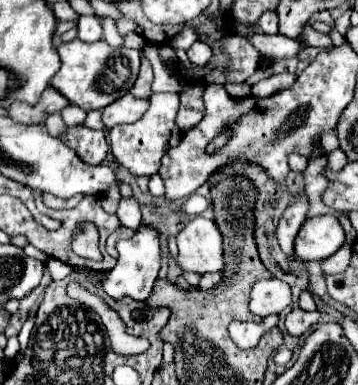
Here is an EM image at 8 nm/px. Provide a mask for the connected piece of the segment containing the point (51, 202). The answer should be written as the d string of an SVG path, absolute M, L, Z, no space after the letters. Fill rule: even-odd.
M44 193L42 197L44 197L44 203L46 203L50 209L72 209L72 207L76 207L76 205L80 203L80 199L82 199L84 195L74 195L72 199L60 199L60 197L56 197L56 195Z

